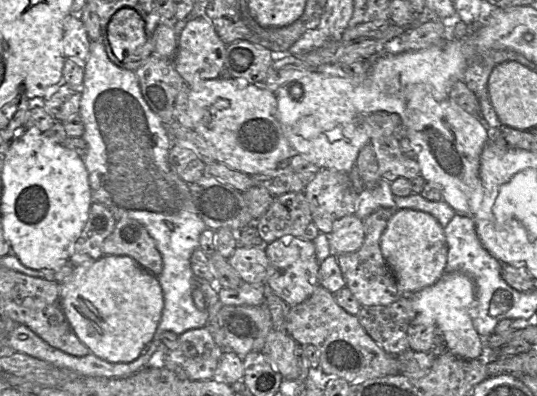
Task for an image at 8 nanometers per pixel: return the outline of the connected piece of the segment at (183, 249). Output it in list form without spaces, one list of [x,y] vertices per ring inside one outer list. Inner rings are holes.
[[[102,41],[90,43],[89,56],[84,62],[79,114],[85,127],[81,137],[87,144],[87,153],[83,161],[88,171],[92,202],[105,205],[114,215],[116,222],[129,218],[142,224],[154,239],[163,260],[163,269],[158,276],[163,292],[163,312],[154,337],[136,360],[122,363],[122,368],[112,369],[112,371],[127,371],[128,377],[148,366],[153,353],[159,347],[163,332],[171,331],[181,335],[188,330],[206,327],[207,311],[199,310],[192,299],[195,276],[191,270],[190,258],[194,250],[199,247],[200,235],[207,226],[193,202],[189,184],[183,181],[170,166],[168,157],[173,139],[167,127],[145,101],[135,71],[111,62]]]

